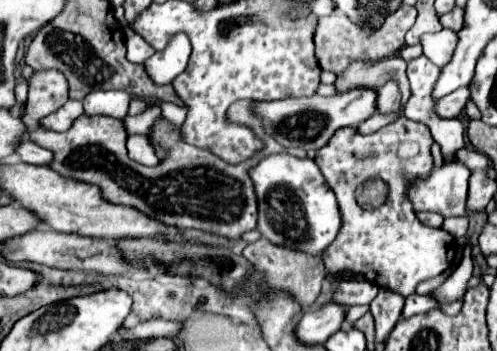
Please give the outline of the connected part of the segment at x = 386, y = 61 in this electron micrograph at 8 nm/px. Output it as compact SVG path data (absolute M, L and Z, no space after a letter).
M400 56L382 58L376 62L356 60L342 74L336 74L334 88L338 94L344 94L356 86L380 88L380 84L384 84L390 78L400 82L402 104L404 104L410 98L410 86L408 86L408 78L406 78L406 62Z

